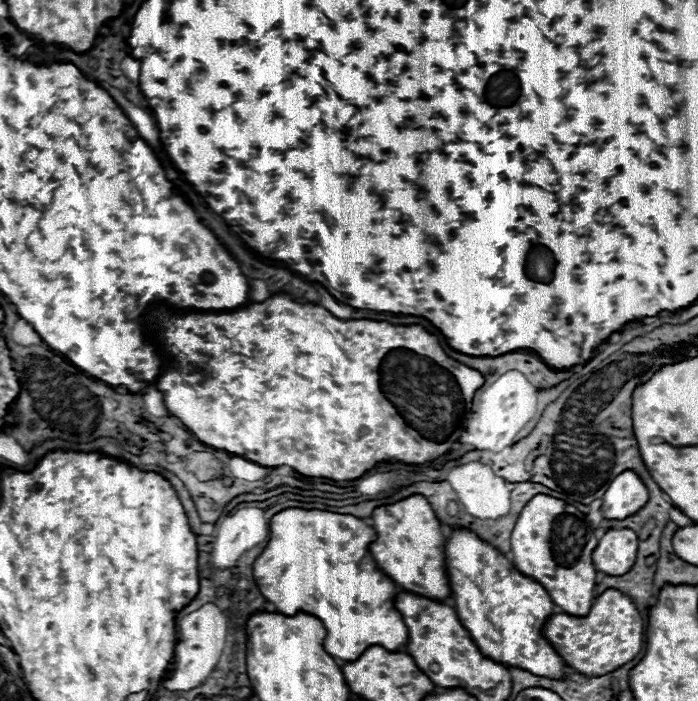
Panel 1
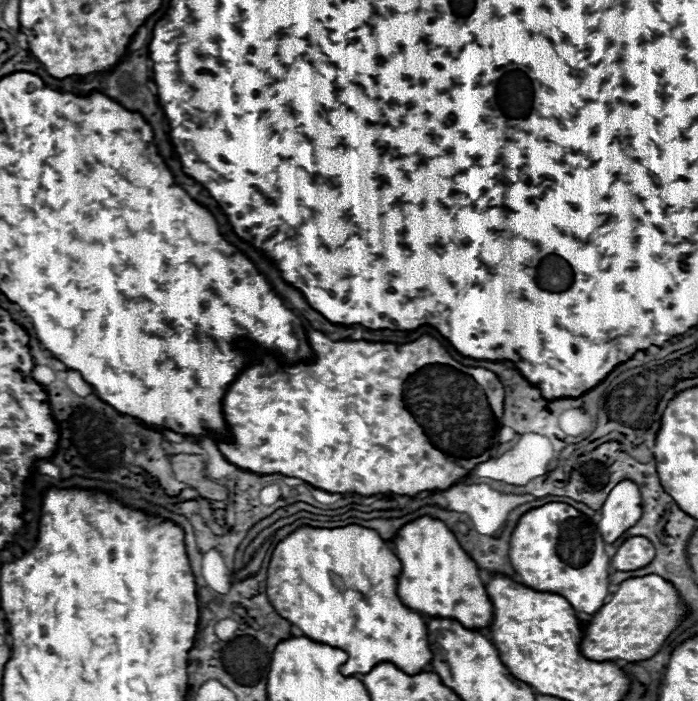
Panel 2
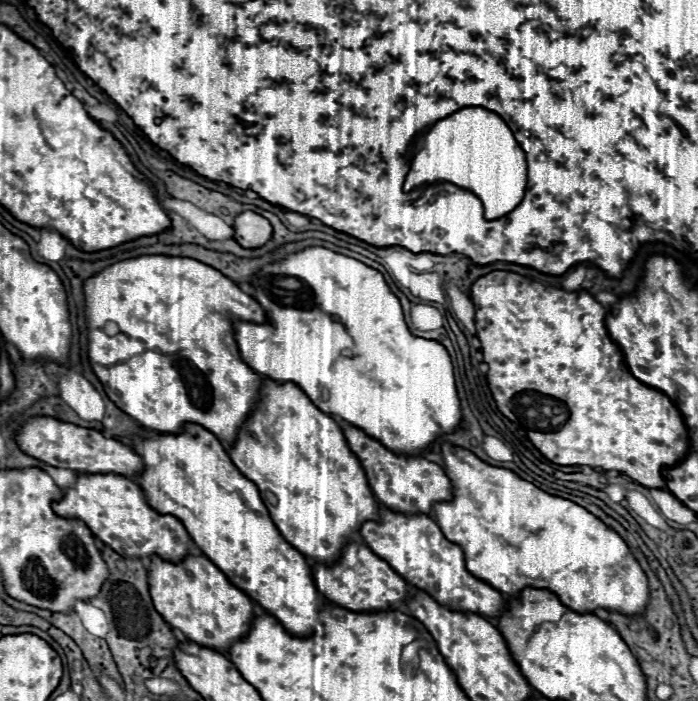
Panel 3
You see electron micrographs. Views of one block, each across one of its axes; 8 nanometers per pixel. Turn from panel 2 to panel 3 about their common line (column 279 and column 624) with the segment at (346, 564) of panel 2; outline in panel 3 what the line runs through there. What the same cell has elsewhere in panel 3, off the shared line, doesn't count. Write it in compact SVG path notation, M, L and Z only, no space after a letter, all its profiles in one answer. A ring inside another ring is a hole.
M442 442L442 458L444 458L444 466L446 466L446 476L450 478L452 482L452 500L448 502L436 502L434 504L434 518L438 522L438 526L442 528L444 536L452 542L452 544L458 544L462 546L462 552L464 552L464 560L466 560L466 568L480 580L488 582L492 588L500 590L502 594L506 596L518 596L522 588L530 586L530 588L546 588L550 592L554 592L560 602L576 612L592 612L594 608L606 608L606 610L616 610L616 612L642 612L642 604L646 604L646 596L648 596L648 580L640 568L640 564L634 560L632 552L628 550L628 546L624 544L624 540L614 532L610 530L608 526L604 526L596 516L592 516L588 510L584 510L582 506L570 502L570 500L564 500L564 498L558 498L558 496L552 496L548 492L542 492L540 488L536 488L534 484L522 480L518 474L514 474L512 470L508 468L496 468L496 466L490 466L486 462L482 462L478 456L474 456L470 450L466 448L460 448L460 446L452 446L450 442Z

